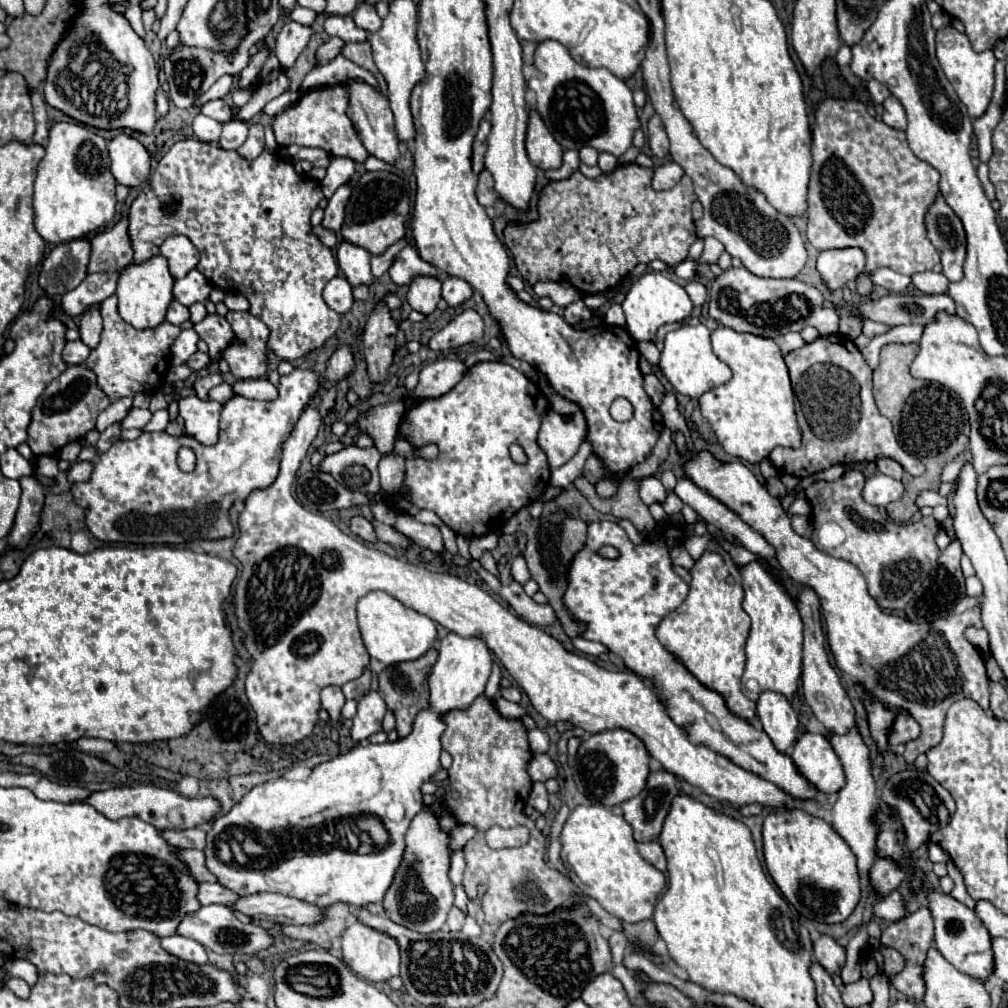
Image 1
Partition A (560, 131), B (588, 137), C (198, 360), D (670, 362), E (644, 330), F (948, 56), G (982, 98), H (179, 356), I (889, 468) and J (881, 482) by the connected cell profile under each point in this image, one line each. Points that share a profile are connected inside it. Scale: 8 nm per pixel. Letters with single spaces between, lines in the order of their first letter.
A B
C
D
E
F G
H
I
J

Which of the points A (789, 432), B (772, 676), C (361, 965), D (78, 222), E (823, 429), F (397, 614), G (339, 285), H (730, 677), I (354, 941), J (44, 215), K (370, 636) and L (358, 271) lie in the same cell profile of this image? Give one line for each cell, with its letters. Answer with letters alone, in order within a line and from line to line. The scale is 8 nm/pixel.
A
B
C I
D J
E
F K
G
H
L

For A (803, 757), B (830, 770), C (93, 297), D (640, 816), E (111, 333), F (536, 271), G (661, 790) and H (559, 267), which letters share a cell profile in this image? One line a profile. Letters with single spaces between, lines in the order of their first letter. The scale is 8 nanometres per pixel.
A B
C
D G
E
F H

